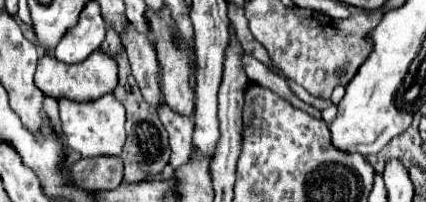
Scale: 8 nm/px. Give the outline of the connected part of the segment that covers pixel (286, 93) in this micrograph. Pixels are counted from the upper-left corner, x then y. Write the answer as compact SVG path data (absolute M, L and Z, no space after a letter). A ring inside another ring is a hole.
M243 53L243 69L245 69L245 73L247 73L249 79L255 79L255 83L263 83L265 87L271 87L271 91L275 91L277 95L283 95L283 97L285 97L287 101L291 101L295 107L301 107L303 111L313 113L313 115L317 115L317 117L321 119L321 111L317 111L317 109L313 109L311 105L307 105L307 103L303 103L301 99L297 99L297 97L289 91L289 87L285 85L285 79L283 79L283 77L271 73L271 71L267 69L267 65L263 65L261 61L257 61L257 59L251 57L249 53Z

